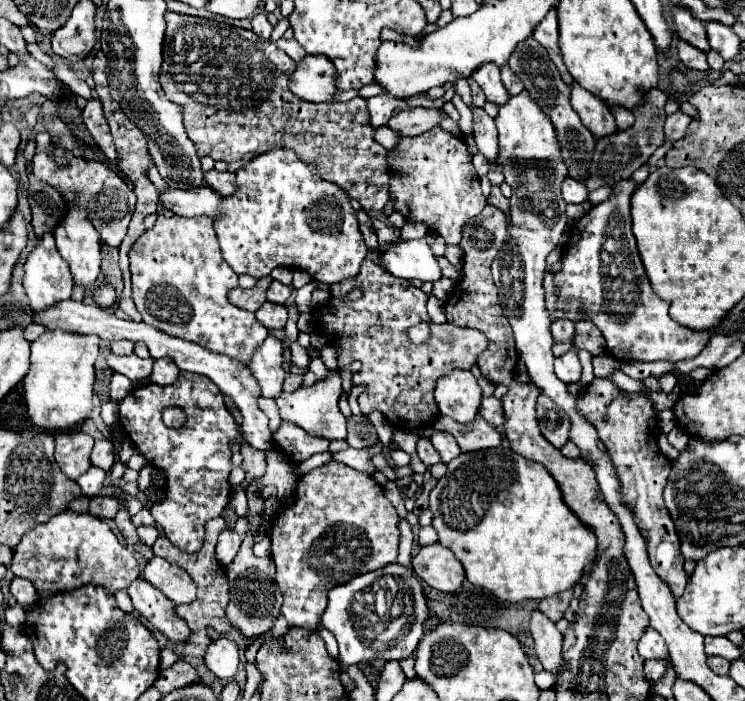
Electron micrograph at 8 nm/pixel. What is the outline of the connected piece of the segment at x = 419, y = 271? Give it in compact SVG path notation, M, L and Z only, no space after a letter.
M426 239L414 241L396 241L384 253L380 253L382 263L388 273L400 279L420 279L420 281L440 281L440 265L426 243Z

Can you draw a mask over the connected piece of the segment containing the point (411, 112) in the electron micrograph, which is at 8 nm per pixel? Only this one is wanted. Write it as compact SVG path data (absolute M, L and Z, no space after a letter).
M408 107L396 115L390 117L390 121L386 123L386 127L390 127L392 131L396 131L402 137L416 137L422 135L424 131L428 131L430 127L440 123L440 117L444 115L444 111L440 109L424 109L424 107Z

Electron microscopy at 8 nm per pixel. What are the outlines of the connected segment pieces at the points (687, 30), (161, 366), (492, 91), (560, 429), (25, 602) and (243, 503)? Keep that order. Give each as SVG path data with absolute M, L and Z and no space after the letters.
M672 7L672 17L674 17L674 23L676 23L676 33L682 41L690 43L692 47L700 49L702 53L710 51L708 37L706 37L702 21L694 19L690 15L690 11L684 9L684 7Z
M164 357L164 359L156 359L154 361L154 369L150 379L158 385L172 385L180 375L180 369L172 363L172 359Z
M488 63L488 67L480 67L480 71L476 71L476 75L472 75L472 79L482 87L482 91L486 95L486 101L490 101L494 105L508 103L510 95L504 89L498 67L492 67L492 63Z
M544 393L538 397L538 421L542 435L558 449L562 449L568 441L570 433L570 417L558 409Z
M14 577L14 579L12 579L12 583L10 583L10 593L16 597L16 601L18 601L24 609L32 607L32 603L36 603L36 599L38 599L38 593L36 593L32 581L28 581L28 579L24 579L24 577Z
M242 485L236 486L235 491L232 491L230 503L235 508L238 517L242 517L244 519L248 517L247 497Z

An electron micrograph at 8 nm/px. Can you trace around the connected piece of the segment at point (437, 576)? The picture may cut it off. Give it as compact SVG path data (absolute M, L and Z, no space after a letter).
M432 543L418 551L416 557L412 557L412 571L430 587L442 591L442 593L454 593L460 589L464 581L464 567L454 557L454 553L440 545Z

